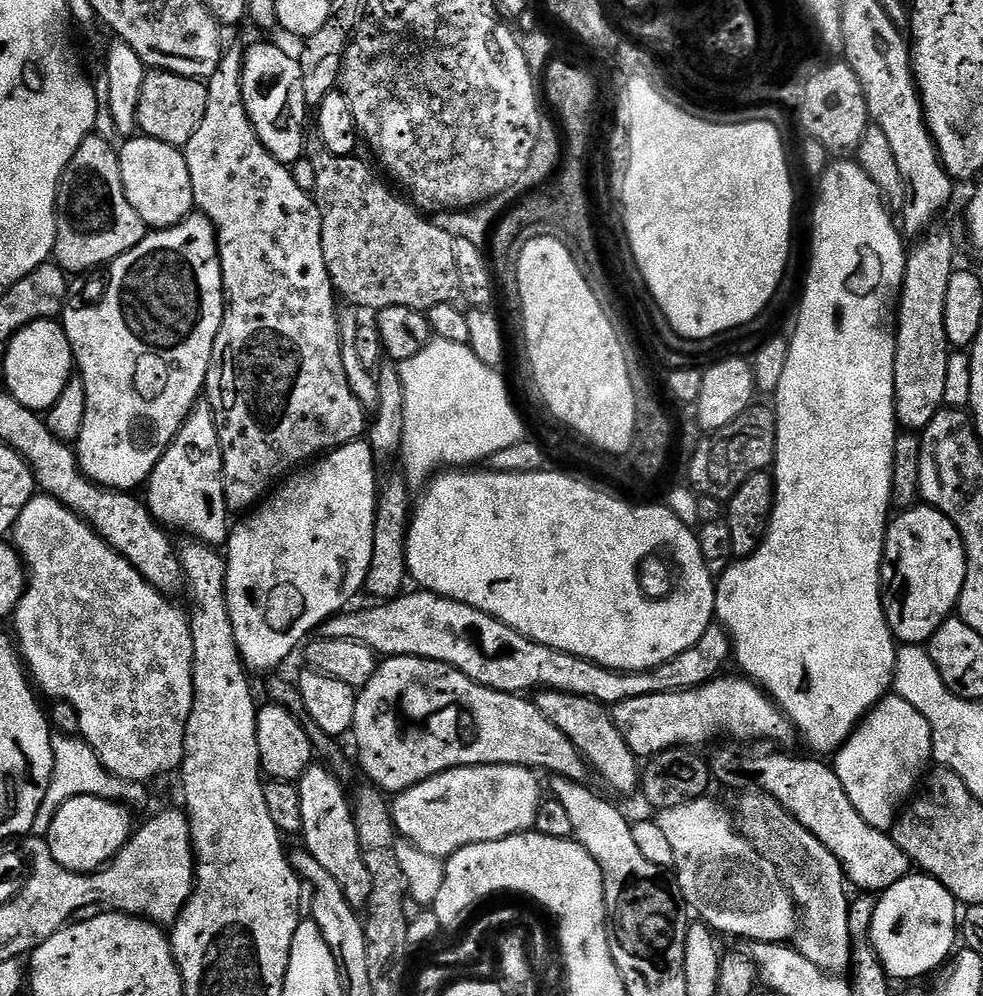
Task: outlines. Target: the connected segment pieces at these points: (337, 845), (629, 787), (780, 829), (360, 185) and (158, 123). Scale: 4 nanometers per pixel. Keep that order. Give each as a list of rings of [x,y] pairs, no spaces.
[[[316,762],[302,774],[298,787],[302,798],[303,847],[337,880],[338,886],[342,886],[342,894],[346,894],[346,902],[350,902],[352,908],[367,909],[370,898],[370,874],[366,871],[366,862],[362,862],[362,846],[358,846],[356,819],[352,816],[349,793],[344,793],[345,785],[331,768]]]
[[[540,690],[535,693],[534,702],[542,714],[574,746],[584,755],[584,761],[588,763],[589,769],[593,773],[600,775],[600,780],[612,792],[636,792],[640,786],[642,775],[642,764],[638,757],[632,753],[630,746],[622,738],[622,734],[614,726],[611,711],[605,705],[591,700],[585,696],[575,696],[565,692],[554,692],[551,690]]]
[[[748,790],[741,796],[744,797],[740,800],[740,816],[738,812],[740,831],[756,848],[757,854],[775,866],[802,913],[802,927],[795,937],[795,947],[816,968],[830,976],[843,977],[854,959],[854,937],[848,913],[849,885],[843,866],[774,798],[759,790]]]
[[[312,138],[306,144],[306,158],[310,162],[314,162],[314,171],[318,174],[314,199],[320,207],[320,217],[322,218],[322,258],[326,258],[326,270],[332,279],[333,288],[343,299],[345,296],[350,303],[357,304],[357,306],[352,305],[357,309],[372,308],[371,310],[379,310],[386,306],[406,306],[423,313],[427,313],[428,309],[434,306],[442,306],[443,304],[459,305],[461,303],[458,266],[454,262],[456,241],[453,240],[450,234],[446,234],[446,230],[438,230],[438,226],[434,226],[427,215],[425,217],[419,216],[406,201],[399,200],[362,161],[356,160],[355,155],[339,156],[338,154],[330,154],[330,150],[326,150],[326,146],[320,139]]]
[[[149,71],[142,82],[142,98],[138,98],[137,129],[152,140],[166,142],[170,146],[183,149],[184,145],[190,142],[190,138],[194,138],[194,130],[202,126],[202,118],[206,118],[207,97],[208,85],[204,80],[186,78],[182,74],[173,72]]]

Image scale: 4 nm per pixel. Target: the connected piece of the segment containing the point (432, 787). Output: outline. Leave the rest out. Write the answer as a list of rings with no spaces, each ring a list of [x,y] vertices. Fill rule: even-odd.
[[[475,764],[440,772],[410,786],[391,801],[396,831],[418,850],[439,858],[453,856],[471,844],[533,831],[542,803],[536,776],[533,769],[517,764]]]

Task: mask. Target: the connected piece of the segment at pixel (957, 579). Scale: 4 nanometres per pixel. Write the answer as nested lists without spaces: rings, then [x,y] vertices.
[[[917,506],[901,511],[884,538],[880,591],[892,635],[901,645],[927,645],[928,639],[957,611],[966,578],[964,543],[950,518],[936,508]]]

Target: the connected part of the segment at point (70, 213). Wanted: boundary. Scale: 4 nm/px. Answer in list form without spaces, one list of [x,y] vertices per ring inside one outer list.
[[[97,134],[85,138],[74,158],[70,158],[56,191],[54,260],[69,274],[111,265],[122,254],[134,250],[146,235],[146,225],[126,198],[117,149],[110,145]]]

